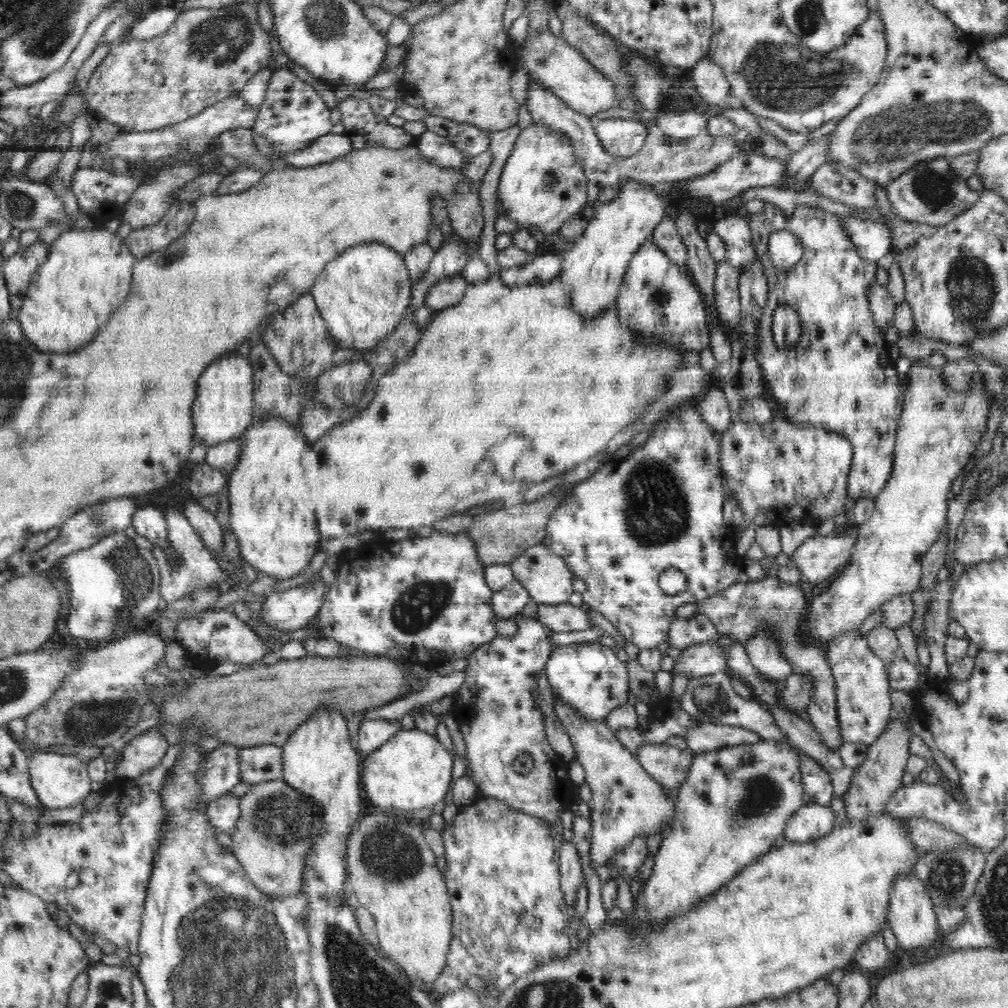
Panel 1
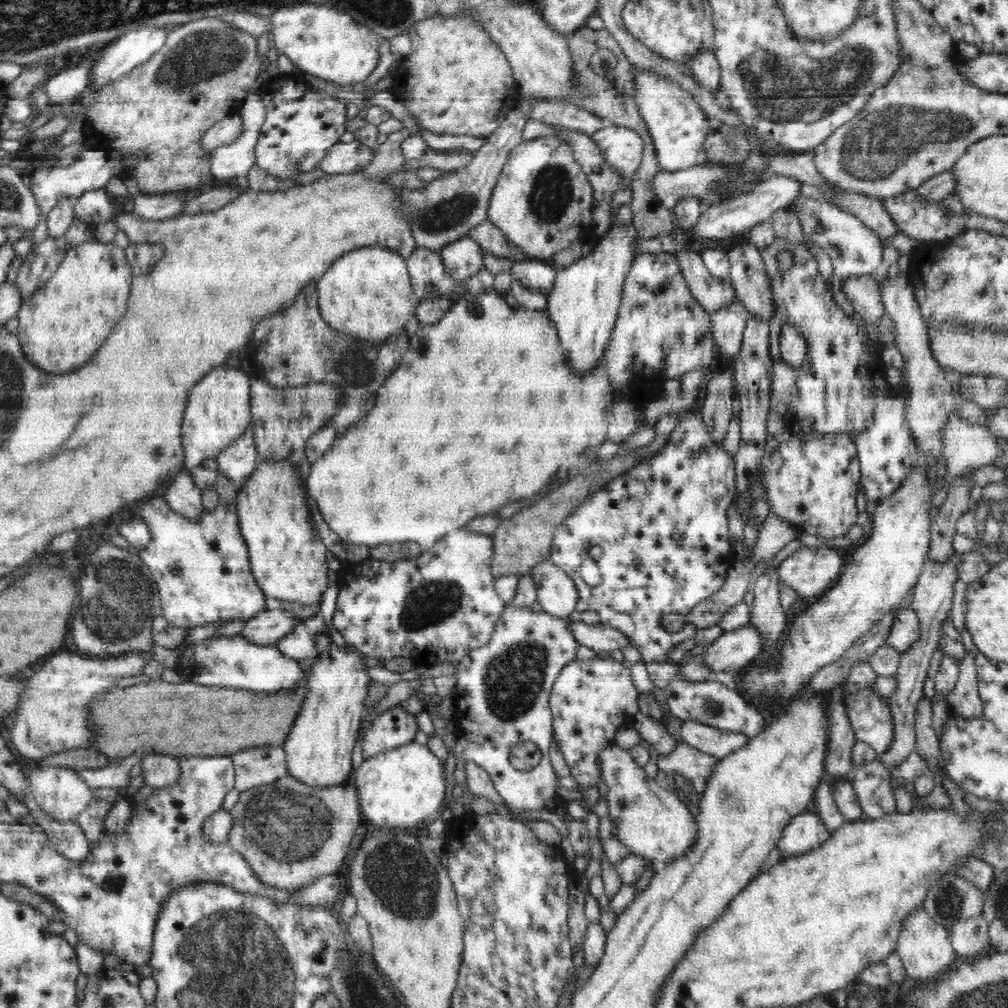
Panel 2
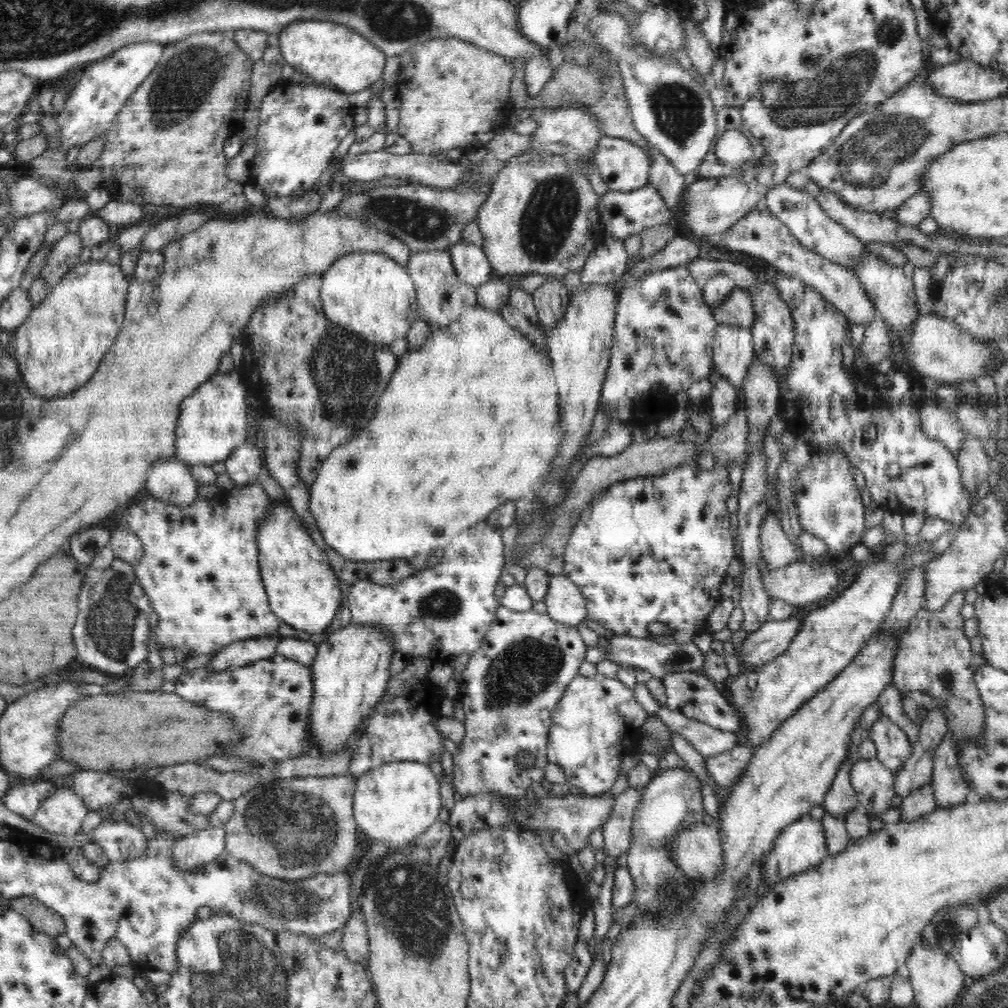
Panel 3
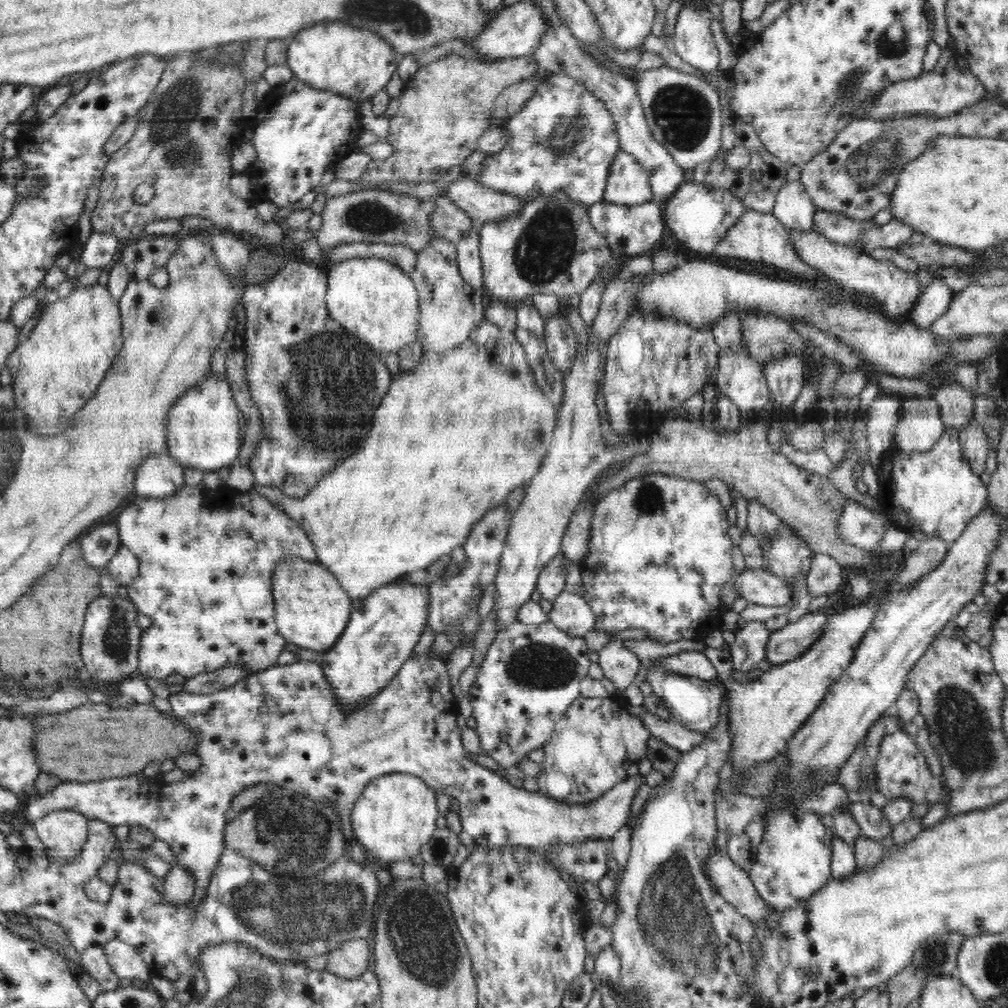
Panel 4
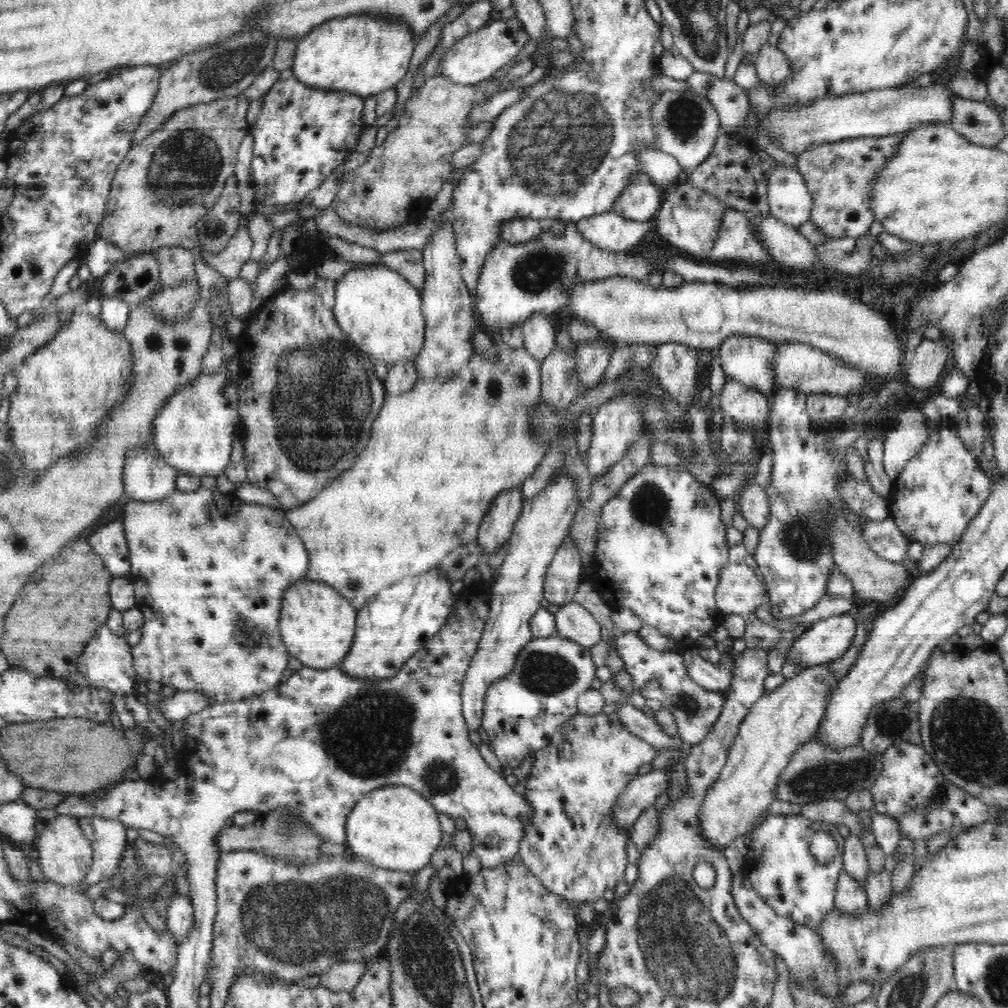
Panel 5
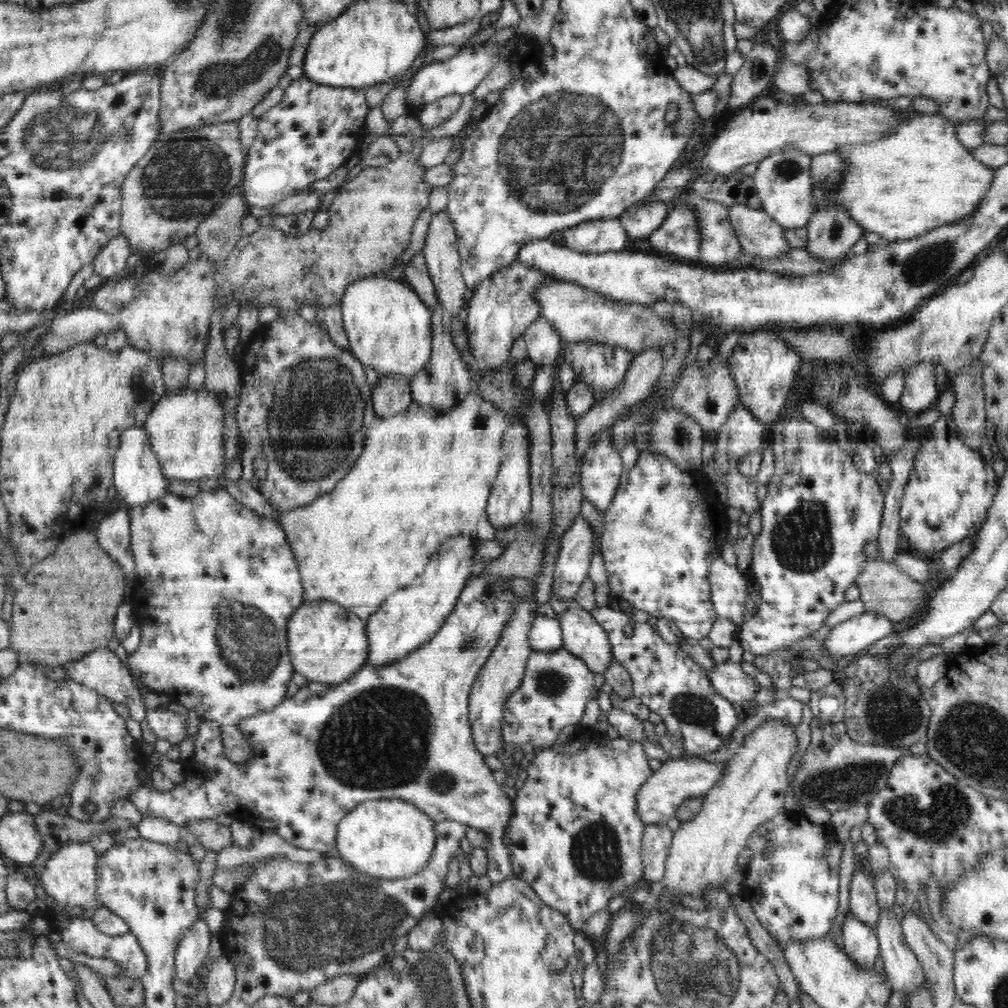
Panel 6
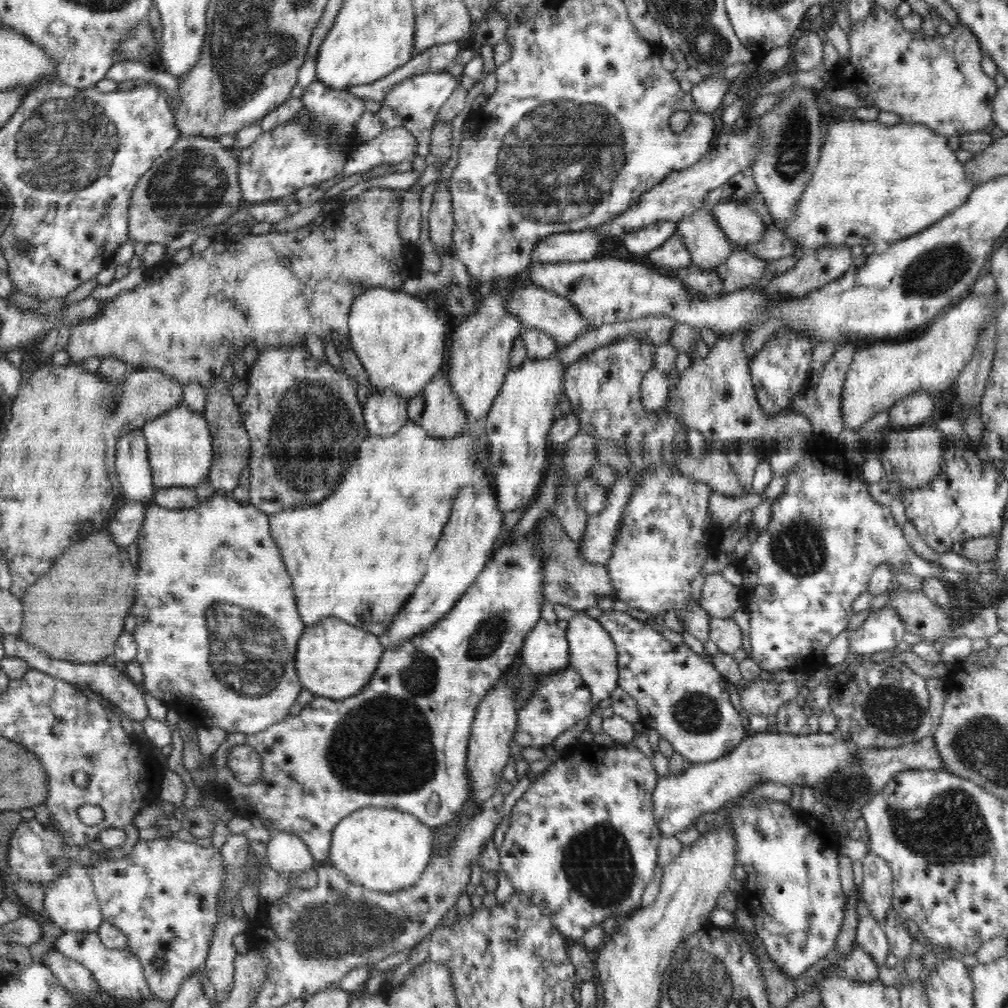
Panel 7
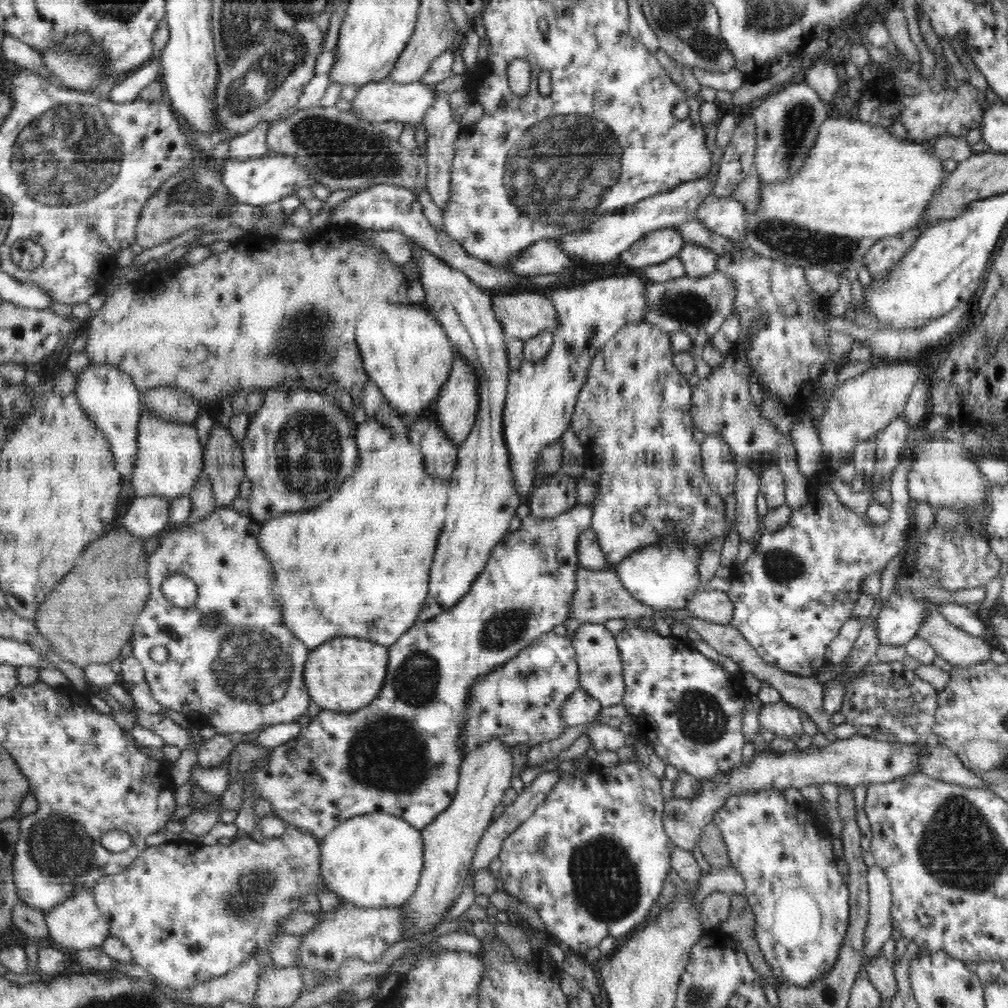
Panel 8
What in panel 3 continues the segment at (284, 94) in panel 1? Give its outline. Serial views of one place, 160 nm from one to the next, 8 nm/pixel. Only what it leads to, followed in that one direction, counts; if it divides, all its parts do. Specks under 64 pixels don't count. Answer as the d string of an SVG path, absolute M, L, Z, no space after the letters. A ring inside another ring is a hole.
M282 83L268 93L259 106L259 120L256 132L257 152L251 165L251 182L261 189L265 195L274 197L300 196L310 191L319 181L321 174L333 160L334 152L342 139L354 129L354 106L348 108L334 108L336 92L328 90L320 84L289 85Z

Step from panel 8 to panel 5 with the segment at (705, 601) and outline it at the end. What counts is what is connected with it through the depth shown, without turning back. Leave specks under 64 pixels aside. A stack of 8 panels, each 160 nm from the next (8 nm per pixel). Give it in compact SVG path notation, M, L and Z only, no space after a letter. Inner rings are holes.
M729 562L719 573L715 601L725 616L732 613L747 618L768 602L767 588L748 564Z

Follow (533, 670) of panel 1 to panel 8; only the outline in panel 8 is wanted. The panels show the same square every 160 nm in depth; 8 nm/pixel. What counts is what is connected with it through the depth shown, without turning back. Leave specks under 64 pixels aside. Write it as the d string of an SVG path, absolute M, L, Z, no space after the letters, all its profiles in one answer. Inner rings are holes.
M580 687L568 702L564 702L561 719L566 726L578 726L592 720L602 708L602 704L596 701L596 698L588 695Z

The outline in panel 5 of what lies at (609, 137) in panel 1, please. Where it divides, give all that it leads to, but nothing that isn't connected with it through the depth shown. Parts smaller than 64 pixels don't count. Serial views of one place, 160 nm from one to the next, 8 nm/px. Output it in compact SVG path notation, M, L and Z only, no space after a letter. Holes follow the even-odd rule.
M645 173L638 174L624 188L624 192L616 198L612 211L626 220L652 221L662 206L663 197L664 193L651 183Z

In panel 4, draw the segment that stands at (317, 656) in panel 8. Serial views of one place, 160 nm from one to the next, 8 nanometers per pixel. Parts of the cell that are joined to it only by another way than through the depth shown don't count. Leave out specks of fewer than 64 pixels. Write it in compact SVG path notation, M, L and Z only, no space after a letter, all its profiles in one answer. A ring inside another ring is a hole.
M284 557L272 570L272 592L275 602L273 618L280 638L301 649L316 651L319 656L336 646L351 617L352 601L338 579L317 561Z

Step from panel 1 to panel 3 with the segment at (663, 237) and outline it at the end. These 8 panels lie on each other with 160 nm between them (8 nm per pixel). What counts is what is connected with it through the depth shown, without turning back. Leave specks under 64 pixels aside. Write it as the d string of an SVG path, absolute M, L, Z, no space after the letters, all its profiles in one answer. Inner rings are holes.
M734 288L717 307L711 309L717 324L730 324L751 330L754 320L754 307L750 294L741 288Z

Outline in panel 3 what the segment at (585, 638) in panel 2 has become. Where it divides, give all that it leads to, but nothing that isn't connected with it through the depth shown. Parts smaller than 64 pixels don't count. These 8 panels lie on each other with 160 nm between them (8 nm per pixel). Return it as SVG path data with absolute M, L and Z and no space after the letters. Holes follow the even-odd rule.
M615 635L612 638L605 639L608 646L603 650L602 644L588 646L586 648L586 662L595 666L608 660L616 663L619 667L633 667L643 671L648 671L654 678L664 678L670 673L676 672L695 672L702 673L704 668L705 654L702 654L694 643L666 643L658 641L656 638L648 640L646 638L633 638L626 635Z

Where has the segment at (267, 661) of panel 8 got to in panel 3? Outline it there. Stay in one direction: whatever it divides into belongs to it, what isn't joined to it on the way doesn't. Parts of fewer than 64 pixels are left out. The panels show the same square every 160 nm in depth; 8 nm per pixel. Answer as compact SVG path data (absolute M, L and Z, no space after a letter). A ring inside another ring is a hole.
M260 483L234 488L234 498L230 498L228 504L202 498L194 500L190 506L176 506L166 503L163 498L143 498L138 504L128 507L119 522L120 527L136 533L144 545L142 558L133 568L136 569L138 585L148 595L160 620L152 629L146 660L153 669L161 672L164 669L158 653L162 648L180 648L186 658L191 658L222 652L238 640L278 634L281 621L269 605L261 579L256 540L257 530L267 515L271 500Z

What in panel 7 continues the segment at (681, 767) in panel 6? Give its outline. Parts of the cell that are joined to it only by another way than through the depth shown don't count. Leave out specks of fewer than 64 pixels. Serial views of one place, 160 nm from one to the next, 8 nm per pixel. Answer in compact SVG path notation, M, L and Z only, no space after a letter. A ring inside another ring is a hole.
M767 729L764 732L751 732L740 744L722 758L714 762L704 762L704 764L692 764L686 772L682 774L671 774L669 776L659 776L657 785L652 791L652 812L662 835L675 836L692 826L696 818L705 812L718 812L725 802L734 797L746 794L752 787L764 781L776 782L788 786L789 784L799 784L802 787L811 787L819 783L820 780L828 778L846 766L850 766L856 760L857 749L851 746L851 742L840 734L836 729L831 733L810 733L810 734L786 734L775 729Z

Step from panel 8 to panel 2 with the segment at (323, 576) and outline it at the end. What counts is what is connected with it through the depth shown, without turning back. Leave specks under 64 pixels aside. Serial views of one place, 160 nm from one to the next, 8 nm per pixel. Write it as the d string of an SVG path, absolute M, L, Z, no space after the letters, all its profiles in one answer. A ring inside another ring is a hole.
M494 288L479 294L467 294L458 299L449 311L446 311L438 322L432 325L422 325L409 340L409 347L403 353L399 365L383 380L377 388L375 403L362 421L348 427L340 436L333 440L332 446L313 462L307 476L307 492L312 498L323 519L342 541L350 544L366 545L370 548L390 542L417 542L424 549L430 548L436 541L444 538L473 518L508 504L528 498L548 485L550 478L558 472L561 464L568 462L568 458L597 451L603 441L607 440L608 406L614 404L612 381L606 379L606 363L602 359L589 373L576 375L570 371L566 361L566 353L562 341L558 338L558 329L548 317L548 311L532 310L528 307L512 308L504 297L498 295Z

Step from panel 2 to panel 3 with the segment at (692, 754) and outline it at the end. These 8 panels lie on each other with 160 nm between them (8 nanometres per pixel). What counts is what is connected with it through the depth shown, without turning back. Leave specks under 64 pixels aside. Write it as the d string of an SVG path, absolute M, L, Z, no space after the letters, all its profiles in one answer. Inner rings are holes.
M741 743L726 752L706 757L704 767L716 784L729 787L746 774L753 747Z

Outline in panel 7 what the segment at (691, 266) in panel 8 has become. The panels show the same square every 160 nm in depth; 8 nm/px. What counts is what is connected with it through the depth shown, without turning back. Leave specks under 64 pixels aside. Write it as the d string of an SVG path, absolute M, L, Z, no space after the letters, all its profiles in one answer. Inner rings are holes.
M707 204L696 210L696 214L686 216L677 226L676 232L690 253L691 264L699 269L716 268L733 253L732 243L718 227Z

